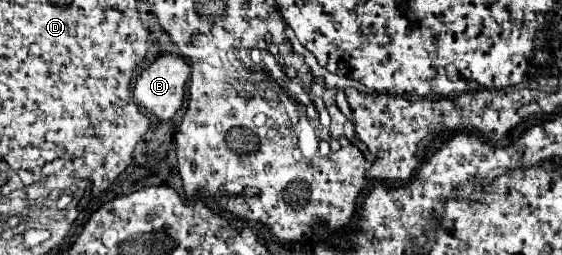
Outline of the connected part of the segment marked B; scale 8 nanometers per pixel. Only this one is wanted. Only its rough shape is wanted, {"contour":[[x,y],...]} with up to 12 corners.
{"contour":[[161,53],[135,81],[135,101],[161,121],[181,109],[191,67]]}

